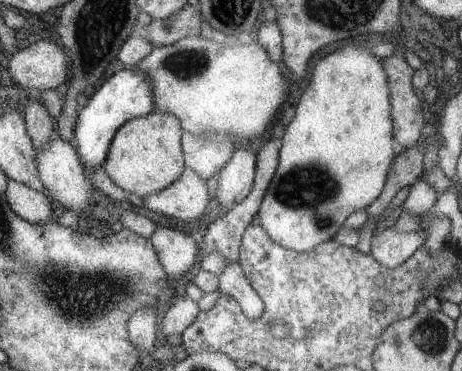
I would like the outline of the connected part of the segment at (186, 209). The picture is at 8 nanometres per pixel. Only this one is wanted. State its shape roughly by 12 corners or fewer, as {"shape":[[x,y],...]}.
{"shape":[[184,167],[141,197],[151,212],[188,222],[208,204],[205,180]]}

